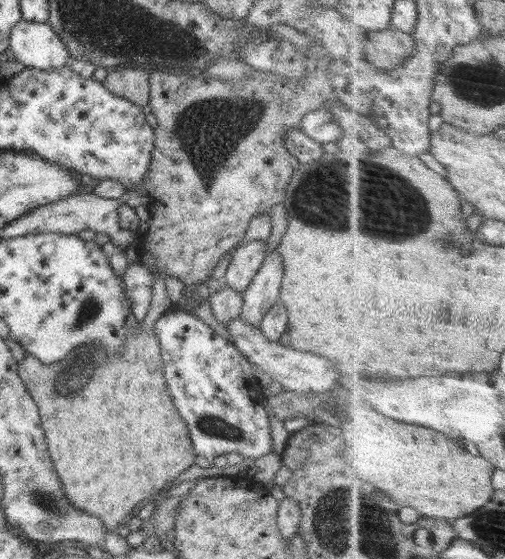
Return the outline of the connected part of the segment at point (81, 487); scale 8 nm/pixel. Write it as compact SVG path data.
M144 324L139 328L142 329L138 333L135 332L135 334L129 335L125 340L125 350L119 354L118 358L111 359L107 357L107 352L103 348L99 348L99 344L81 344L76 350L67 354L67 357L62 362L43 364L29 353L25 353L25 358L18 362L18 376L23 381L26 392L30 394L38 407L47 450L63 486L66 500L80 512L100 518L103 526L111 531L117 530L125 516L135 513L143 500L155 494L163 493L168 488L168 483L177 478L182 472L185 472L190 466L196 464L196 452L191 443L188 429L181 416L179 416L179 412L171 403L171 398L166 388L166 382L162 374L164 364L161 359L159 340L151 330L145 329Z

